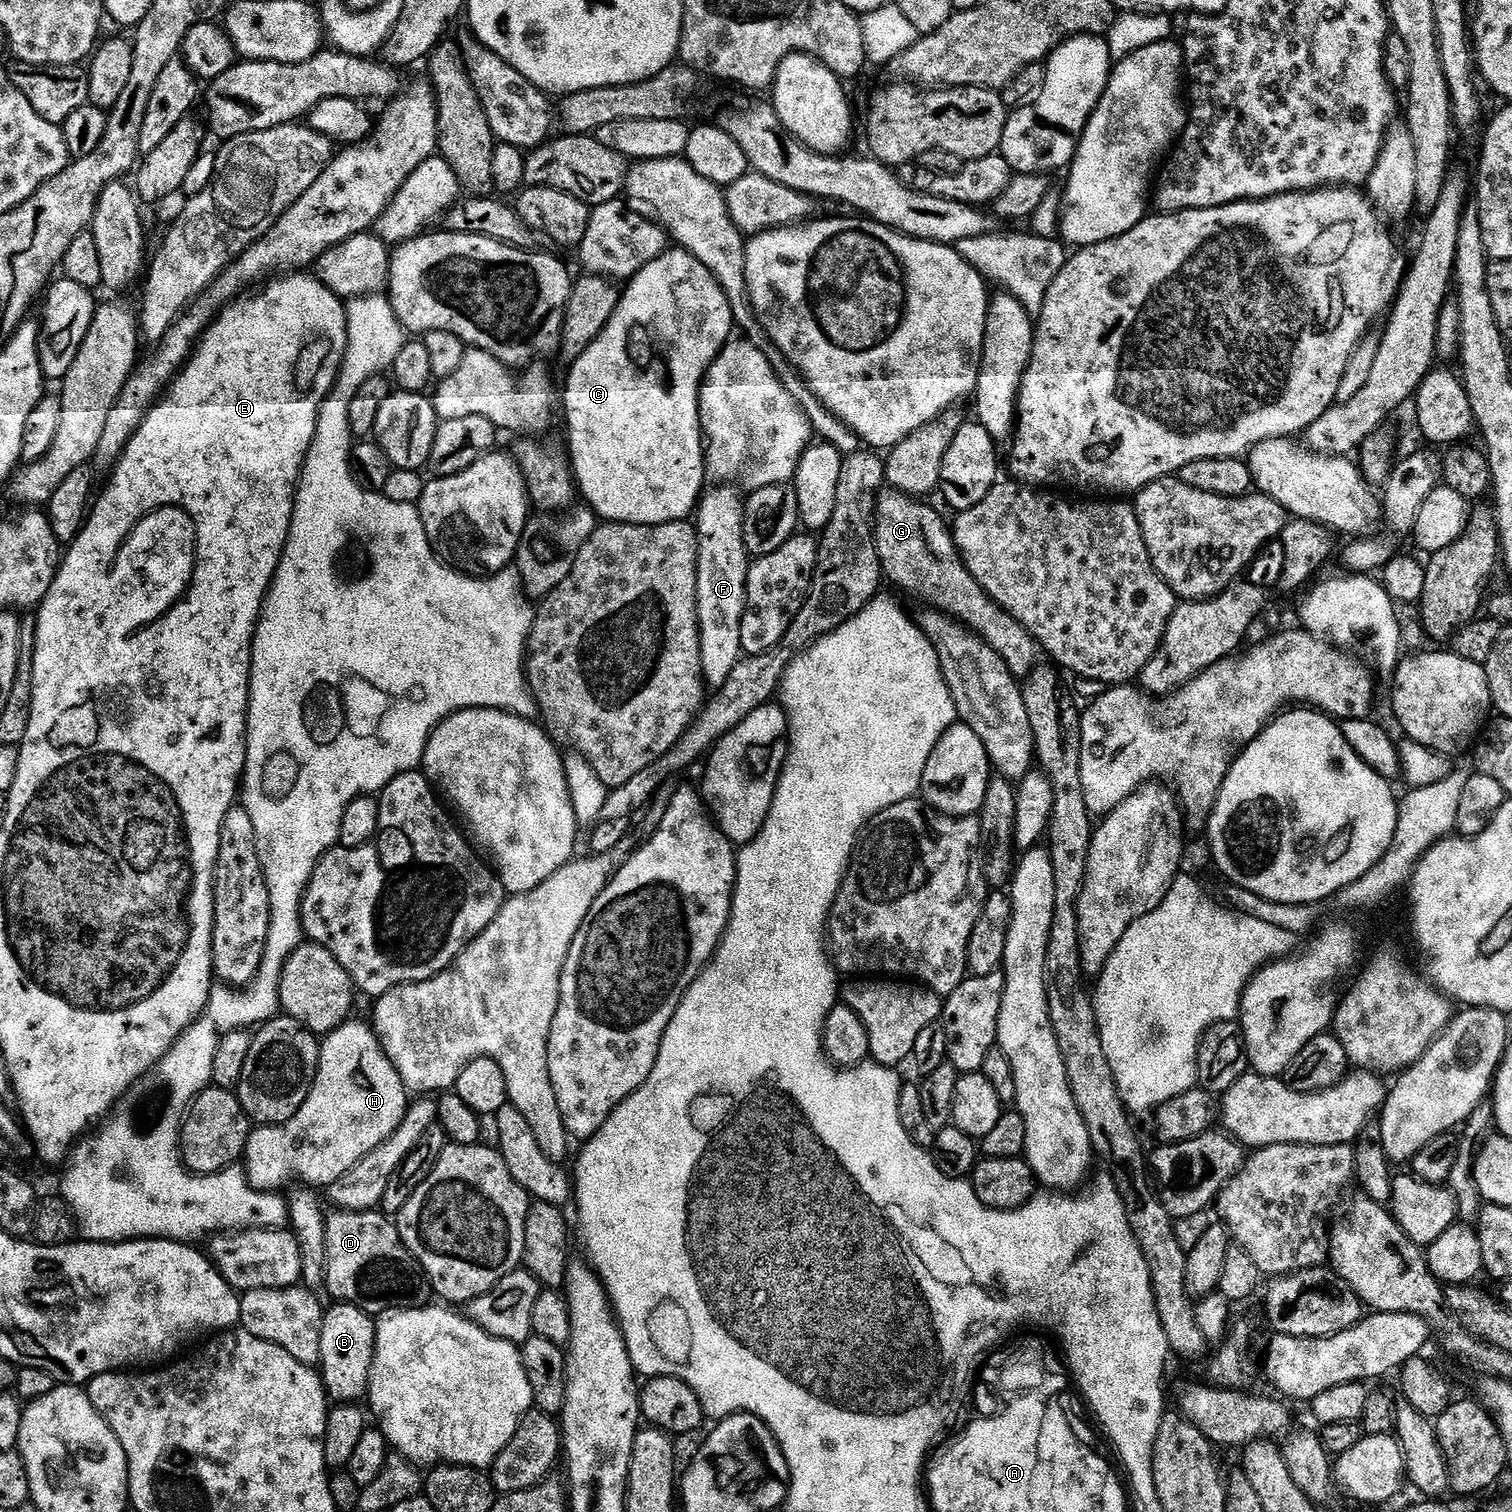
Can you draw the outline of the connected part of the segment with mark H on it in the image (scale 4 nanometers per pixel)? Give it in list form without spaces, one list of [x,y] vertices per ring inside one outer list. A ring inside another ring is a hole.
[[[352,1018],[323,1037],[320,1069],[302,1110],[284,1124],[260,1126],[250,1134],[242,1167],[254,1187],[262,1192],[276,1192],[283,1184],[291,1185],[297,1176],[297,1181],[305,1185],[327,1189],[395,1134],[408,1112],[410,1093],[394,1067],[389,1067],[388,1072],[380,1068],[363,1072],[360,1067],[371,1056],[385,1059],[384,1048],[371,1023],[359,1024]],[[336,1060],[344,1068],[353,1064],[356,1069],[342,1073],[340,1080],[332,1084]]]

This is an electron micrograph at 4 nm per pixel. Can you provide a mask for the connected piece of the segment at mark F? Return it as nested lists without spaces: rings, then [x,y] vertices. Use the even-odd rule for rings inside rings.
[[[716,486],[713,492],[705,491],[694,516],[696,534],[700,537],[698,552],[700,649],[705,654],[740,652],[740,631],[742,614],[746,606],[746,574],[750,553],[744,544],[745,501],[742,496],[740,500],[739,494],[730,487],[732,486]]]

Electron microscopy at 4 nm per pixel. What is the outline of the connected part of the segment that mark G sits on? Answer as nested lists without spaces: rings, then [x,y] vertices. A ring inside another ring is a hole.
[[[885,487],[875,497],[875,539],[880,563],[887,569],[886,576],[900,588],[933,600],[937,609],[963,622],[971,628],[985,644],[1008,663],[1008,669],[1017,678],[1029,675],[1033,667],[1032,655],[1038,645],[1029,632],[1013,618],[1005,608],[990,599],[984,587],[964,567],[956,551],[949,525],[932,508],[923,508],[923,503],[904,496],[894,488]]]

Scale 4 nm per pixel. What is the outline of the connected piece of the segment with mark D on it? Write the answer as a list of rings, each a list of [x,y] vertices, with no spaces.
[[[333,1211],[333,1216],[327,1217],[326,1226],[326,1270],[327,1295],[332,1295],[333,1301],[341,1304],[353,1304],[376,1318],[380,1313],[390,1308],[414,1308],[425,1303],[430,1296],[430,1285],[419,1262],[412,1257],[410,1250],[402,1242],[400,1231],[395,1223],[385,1216],[383,1211],[346,1212]]]

